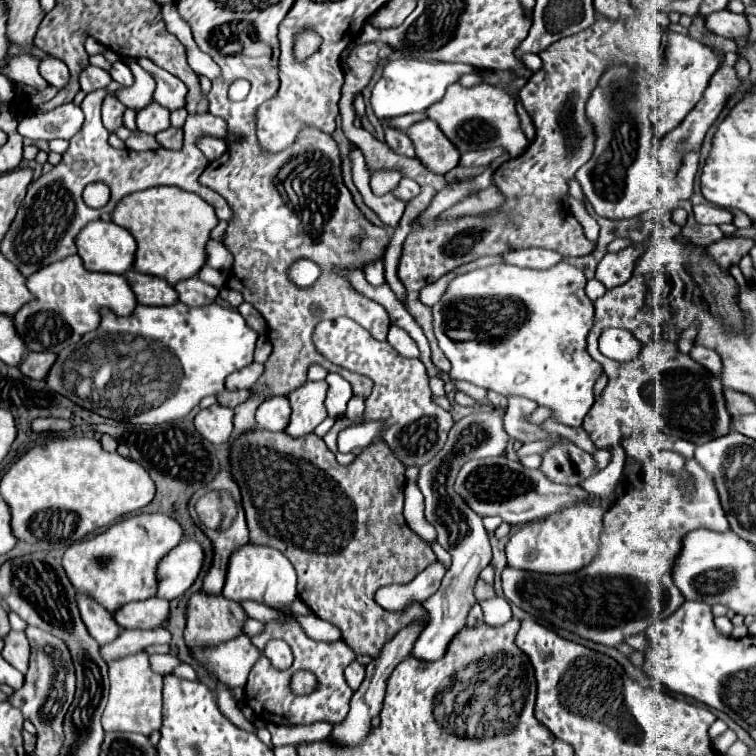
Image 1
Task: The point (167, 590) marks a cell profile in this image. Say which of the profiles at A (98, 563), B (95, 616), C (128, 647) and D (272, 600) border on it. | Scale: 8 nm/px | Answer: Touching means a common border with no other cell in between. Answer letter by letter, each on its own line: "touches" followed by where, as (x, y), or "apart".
A: touches (157, 566)
B: apart
C: apart
D: apart

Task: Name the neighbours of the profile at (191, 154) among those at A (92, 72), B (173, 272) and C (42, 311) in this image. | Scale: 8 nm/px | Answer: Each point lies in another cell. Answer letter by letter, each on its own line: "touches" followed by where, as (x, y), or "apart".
A: touches (94, 90)
B: touches (175, 186)
C: touches (51, 263)

